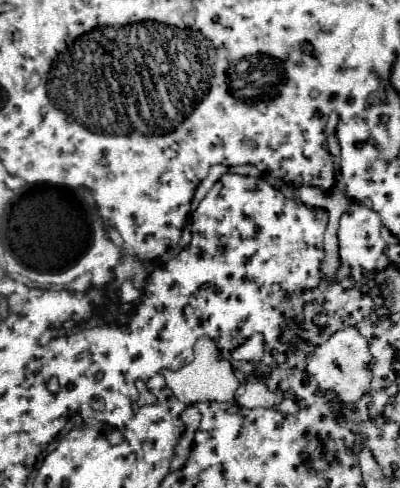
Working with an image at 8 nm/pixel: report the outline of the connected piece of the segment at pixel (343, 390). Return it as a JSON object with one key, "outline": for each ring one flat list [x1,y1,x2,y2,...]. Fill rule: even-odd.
{"outline":[[348,327,344,331,334,333,330,337,330,341,326,341,324,345,320,345,316,349,314,355,308,355,308,371,318,379,320,389,338,393,340,403,346,407,350,403,356,403,364,395,364,391,370,383,368,361,370,361,370,355,368,355,366,339,356,329],[334,361,336,361,336,365,334,365]]}

